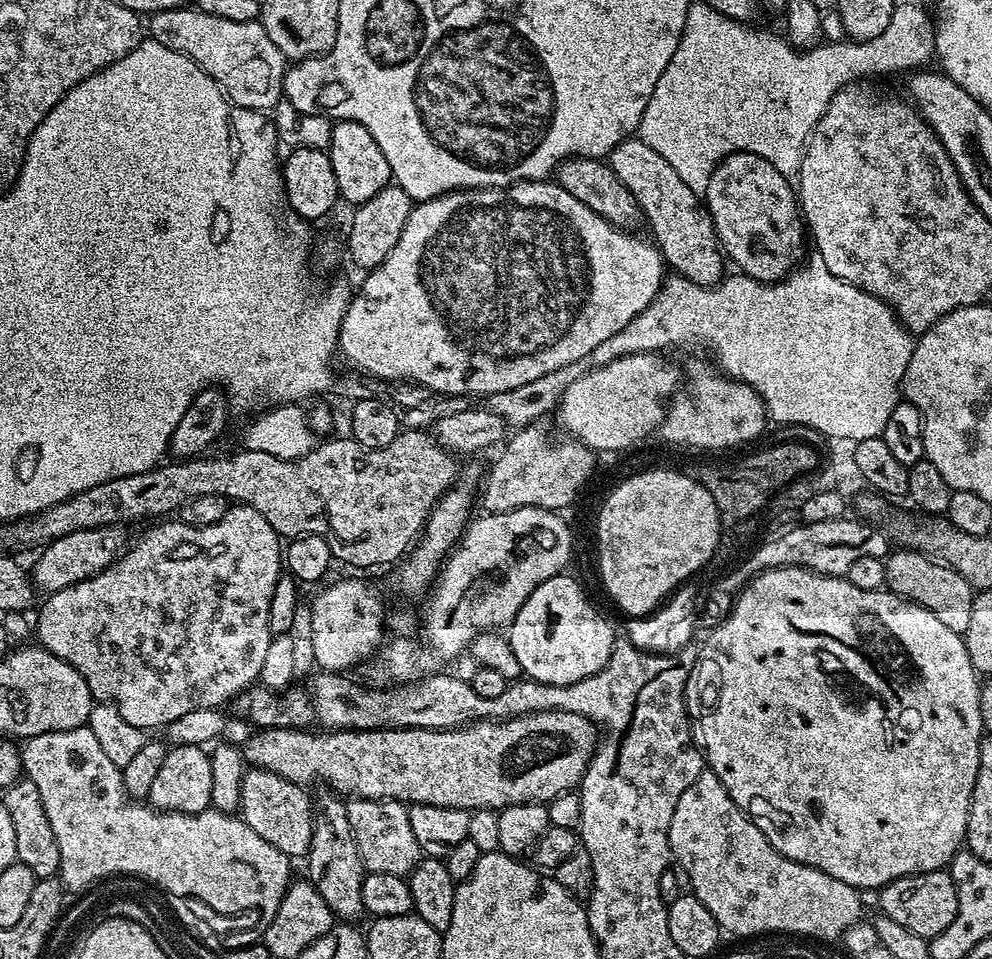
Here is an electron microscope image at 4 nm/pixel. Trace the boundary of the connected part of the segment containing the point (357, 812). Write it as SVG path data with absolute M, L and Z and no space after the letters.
M358 800L347 801L350 830L354 834L354 842L358 842L358 854L362 854L362 862L368 872L378 874L398 874L407 877L420 865L422 853L418 846L418 838L414 838L414 829L410 827L408 808L398 800Z

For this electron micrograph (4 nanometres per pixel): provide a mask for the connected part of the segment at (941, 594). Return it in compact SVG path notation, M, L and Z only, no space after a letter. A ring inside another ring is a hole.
M909 548L889 551L883 557L886 578L884 588L908 600L911 604L922 606L938 618L950 630L963 633L970 626L970 610L974 610L974 590L958 570L931 560L920 552L911 552Z

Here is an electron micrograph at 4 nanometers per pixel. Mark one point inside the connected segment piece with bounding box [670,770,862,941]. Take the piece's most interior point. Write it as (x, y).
(751, 888)

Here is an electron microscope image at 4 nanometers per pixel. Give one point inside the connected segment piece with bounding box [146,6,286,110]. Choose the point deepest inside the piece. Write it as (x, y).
(240, 56)

